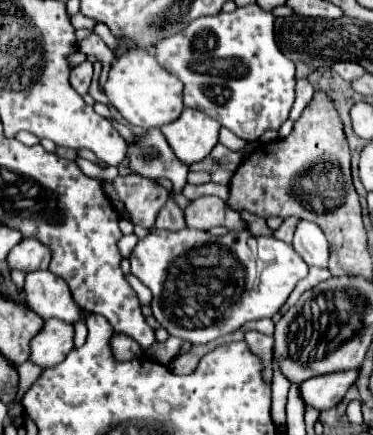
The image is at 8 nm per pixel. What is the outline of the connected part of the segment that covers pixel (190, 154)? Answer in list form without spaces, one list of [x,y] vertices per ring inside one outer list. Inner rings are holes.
[[[184,108],[178,120],[164,124],[160,130],[166,136],[176,158],[190,166],[208,156],[212,146],[218,142],[220,124],[204,116],[200,110]]]

